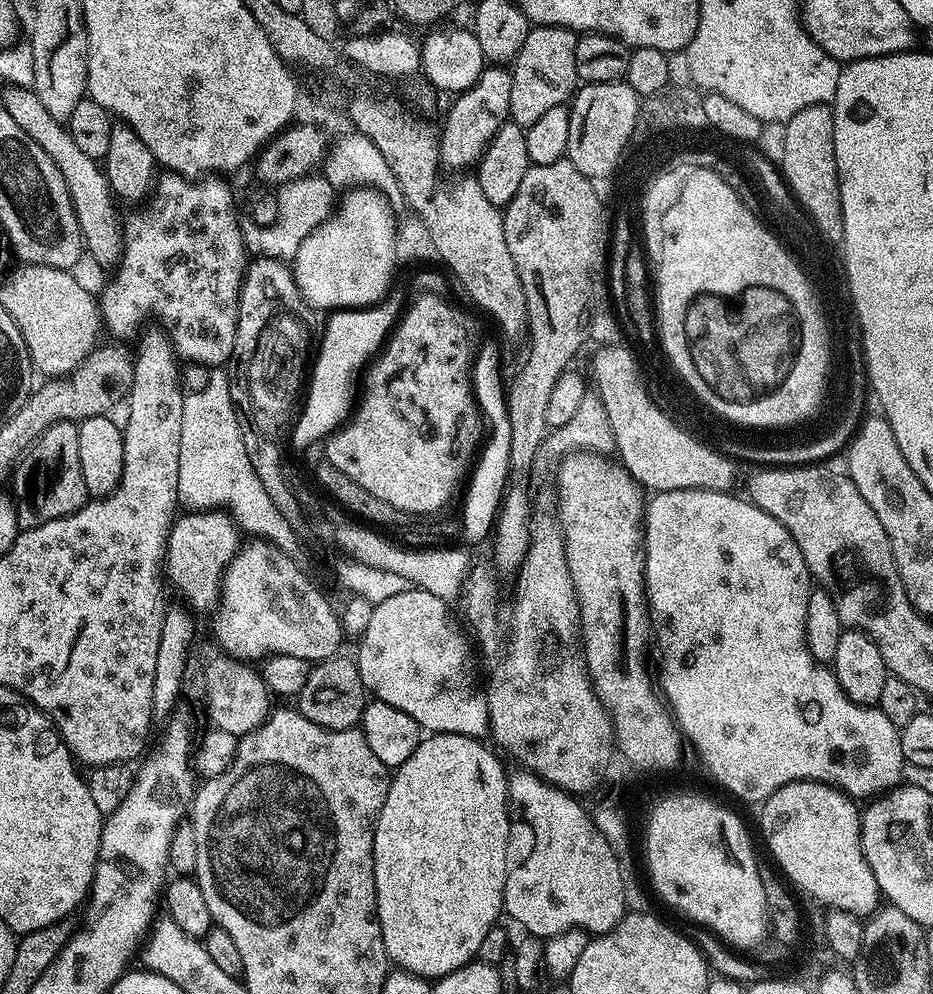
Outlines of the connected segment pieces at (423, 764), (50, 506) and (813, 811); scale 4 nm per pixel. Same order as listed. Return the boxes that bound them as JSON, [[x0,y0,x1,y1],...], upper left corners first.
[[374,732,512,978],[15,420,89,531],[759,780,881,918]]

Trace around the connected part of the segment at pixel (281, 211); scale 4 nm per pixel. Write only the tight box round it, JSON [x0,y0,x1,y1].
[243,174,337,261]

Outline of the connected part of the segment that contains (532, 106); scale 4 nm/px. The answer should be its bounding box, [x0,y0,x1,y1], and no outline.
[510,24,577,129]

